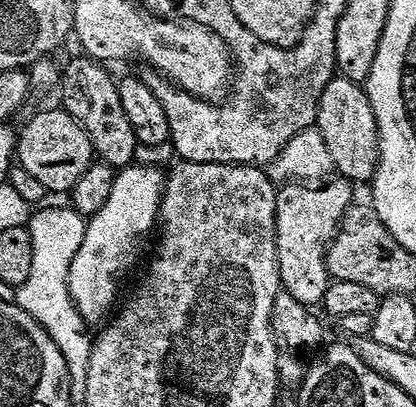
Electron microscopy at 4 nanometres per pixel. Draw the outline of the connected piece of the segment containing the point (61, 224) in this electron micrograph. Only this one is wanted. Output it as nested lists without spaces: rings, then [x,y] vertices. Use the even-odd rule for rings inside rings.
[[[67,204],[51,206],[48,210],[36,209],[29,223],[33,236],[33,268],[29,271],[29,280],[17,287],[17,305],[37,319],[57,348],[61,348],[72,379],[86,375],[93,345],[92,335],[87,335],[89,327],[79,315],[69,286],[73,262],[77,260],[77,252],[81,252],[81,244],[85,244],[87,224],[88,219]]]

